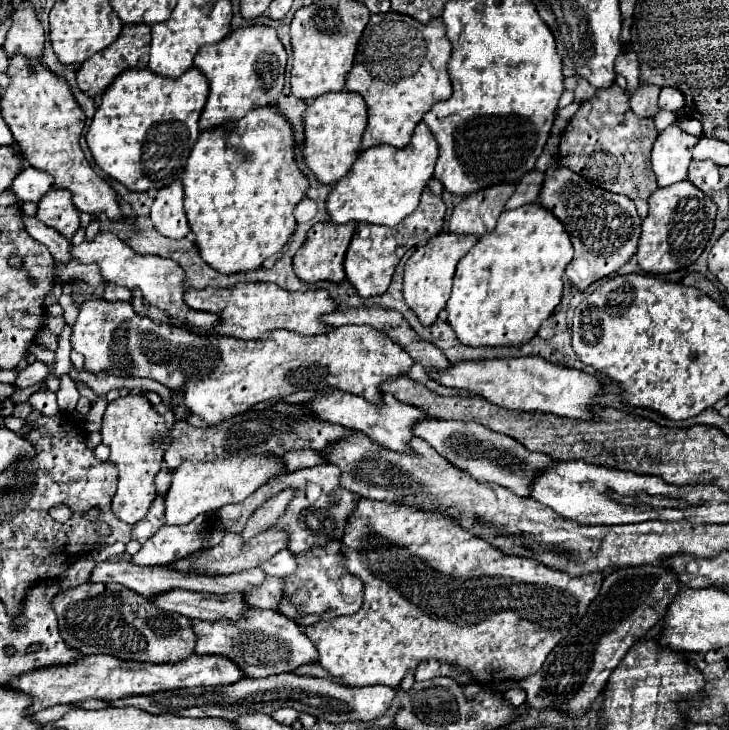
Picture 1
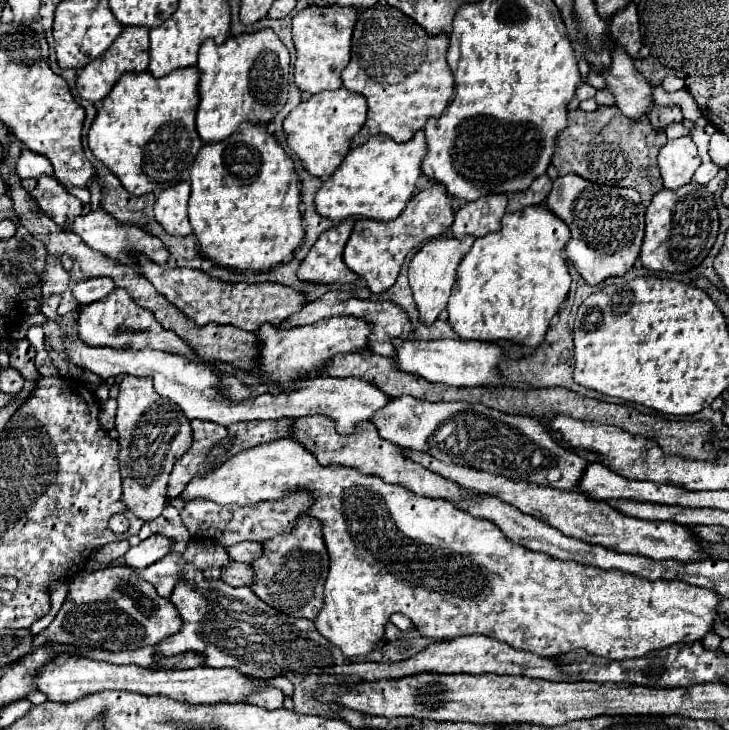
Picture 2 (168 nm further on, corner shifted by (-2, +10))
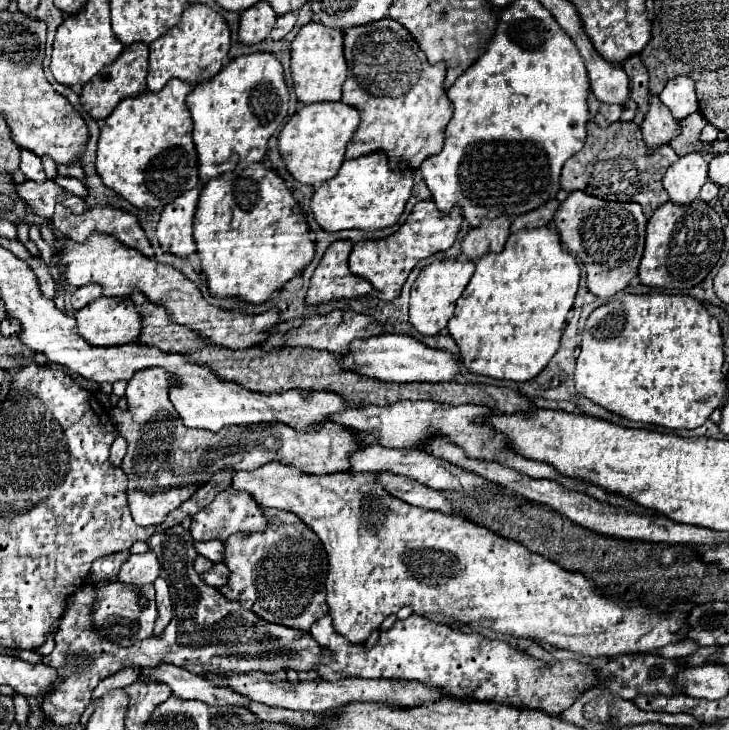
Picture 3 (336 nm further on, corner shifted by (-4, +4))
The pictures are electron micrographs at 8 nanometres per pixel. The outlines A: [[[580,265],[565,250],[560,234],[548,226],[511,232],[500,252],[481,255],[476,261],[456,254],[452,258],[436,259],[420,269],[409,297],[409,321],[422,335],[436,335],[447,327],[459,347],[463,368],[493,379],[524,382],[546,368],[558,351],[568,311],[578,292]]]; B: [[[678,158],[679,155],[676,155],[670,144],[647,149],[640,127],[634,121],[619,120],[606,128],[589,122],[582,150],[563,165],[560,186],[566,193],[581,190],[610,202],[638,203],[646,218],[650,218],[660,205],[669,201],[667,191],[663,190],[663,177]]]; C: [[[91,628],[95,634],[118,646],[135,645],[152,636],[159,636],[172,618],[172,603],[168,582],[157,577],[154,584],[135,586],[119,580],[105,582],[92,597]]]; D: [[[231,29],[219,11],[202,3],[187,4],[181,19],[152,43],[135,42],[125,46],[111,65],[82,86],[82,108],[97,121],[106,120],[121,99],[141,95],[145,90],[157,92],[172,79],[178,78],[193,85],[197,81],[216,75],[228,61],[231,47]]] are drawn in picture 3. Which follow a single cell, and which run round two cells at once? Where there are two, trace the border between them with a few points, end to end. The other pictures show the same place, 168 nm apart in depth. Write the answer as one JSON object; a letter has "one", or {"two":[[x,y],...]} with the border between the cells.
{"A":{"two":[[476,261],[471,277],[455,301],[454,310],[447,321],[447,326]]},"B":"one","C":{"two":[[153,584],[157,609],[156,623],[153,629],[154,635]]},"D":{"two":[[149,44],[146,76],[147,89]]}}

